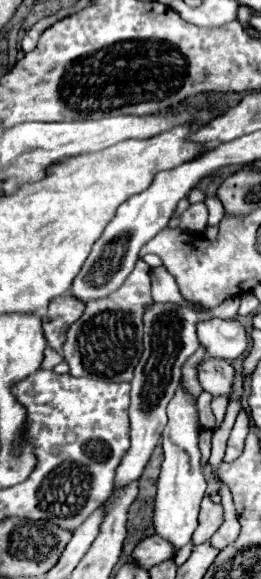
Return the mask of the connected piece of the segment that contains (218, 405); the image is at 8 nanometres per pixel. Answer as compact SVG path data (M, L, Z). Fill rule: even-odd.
M226 396L213 397L211 406L216 420L215 427L213 429L214 432L217 431L224 419L228 401L229 399Z

